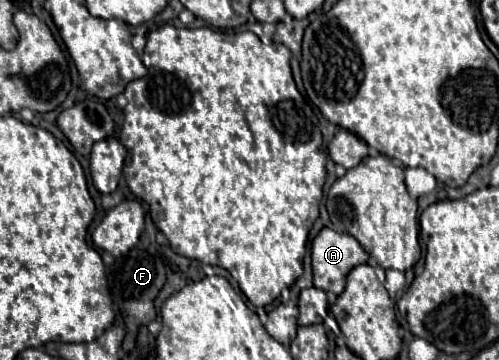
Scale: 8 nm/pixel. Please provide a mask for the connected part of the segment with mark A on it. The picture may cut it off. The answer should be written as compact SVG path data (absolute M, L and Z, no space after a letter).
M323 228L311 244L315 286L325 292L331 290L333 294L341 294L351 268L365 264L367 258L369 254L353 236Z

